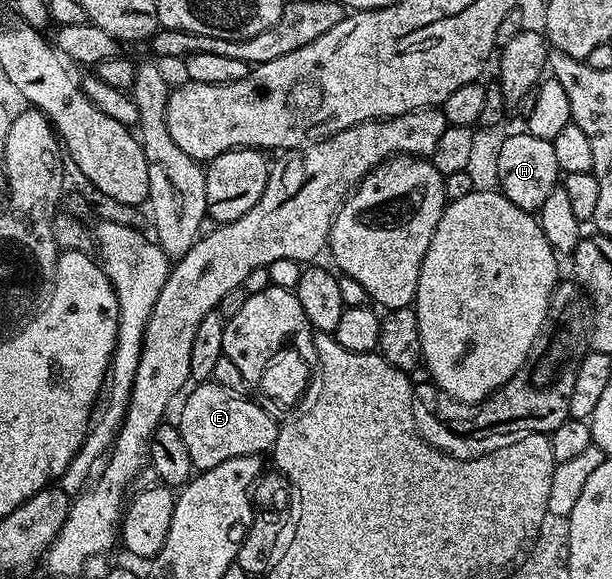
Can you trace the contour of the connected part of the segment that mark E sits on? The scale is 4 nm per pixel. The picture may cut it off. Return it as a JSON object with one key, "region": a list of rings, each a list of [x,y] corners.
{"region":[[[212,380],[198,382],[192,388],[184,395],[181,419],[176,419],[175,425],[183,436],[183,444],[187,444],[194,471],[210,470],[215,464],[223,464],[223,460],[235,460],[235,456],[261,456],[264,450],[272,451],[279,422],[264,410],[260,401],[241,398],[245,396]]]}

